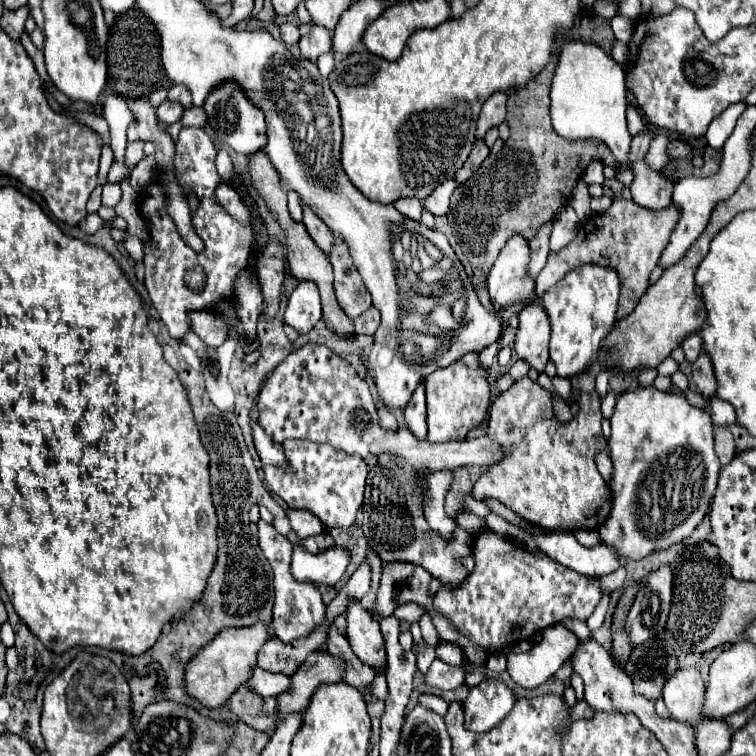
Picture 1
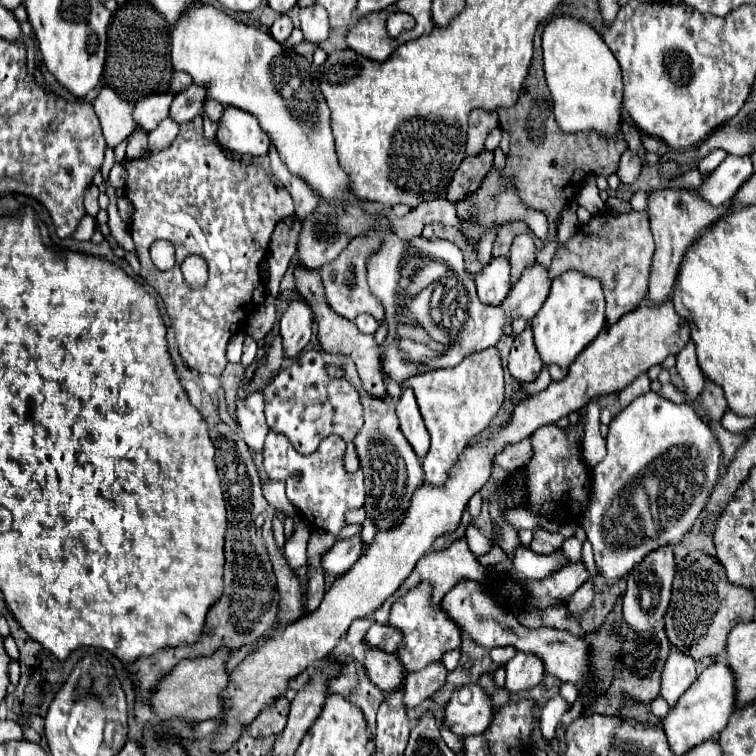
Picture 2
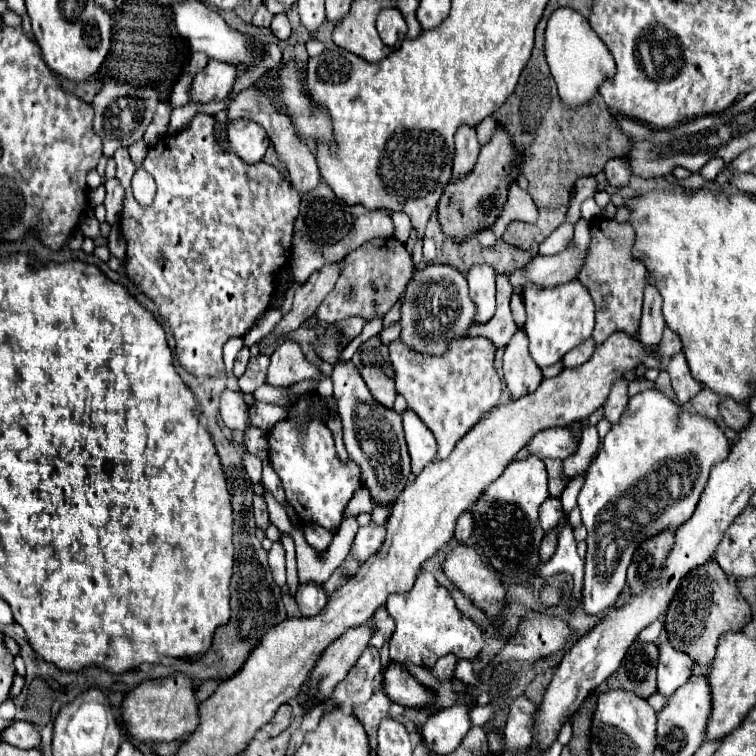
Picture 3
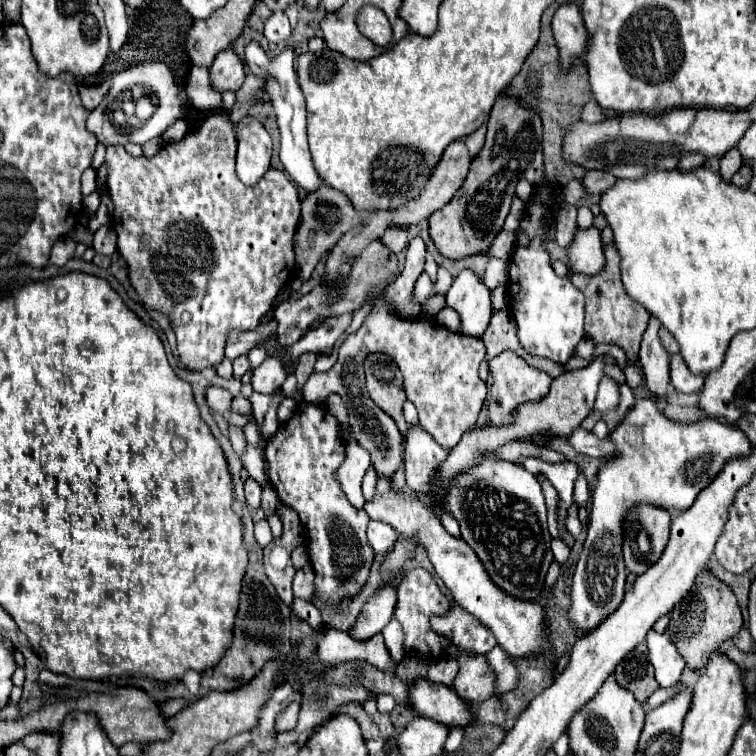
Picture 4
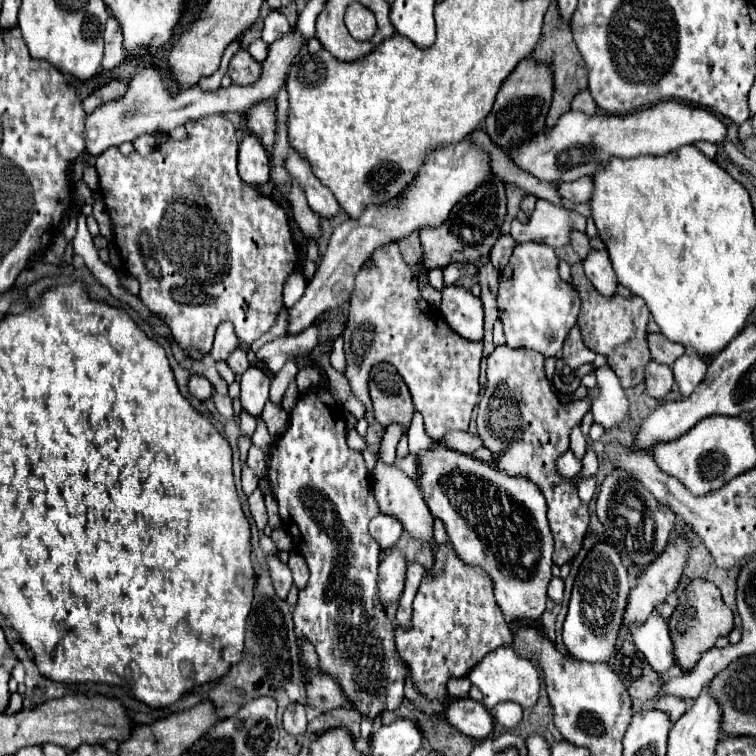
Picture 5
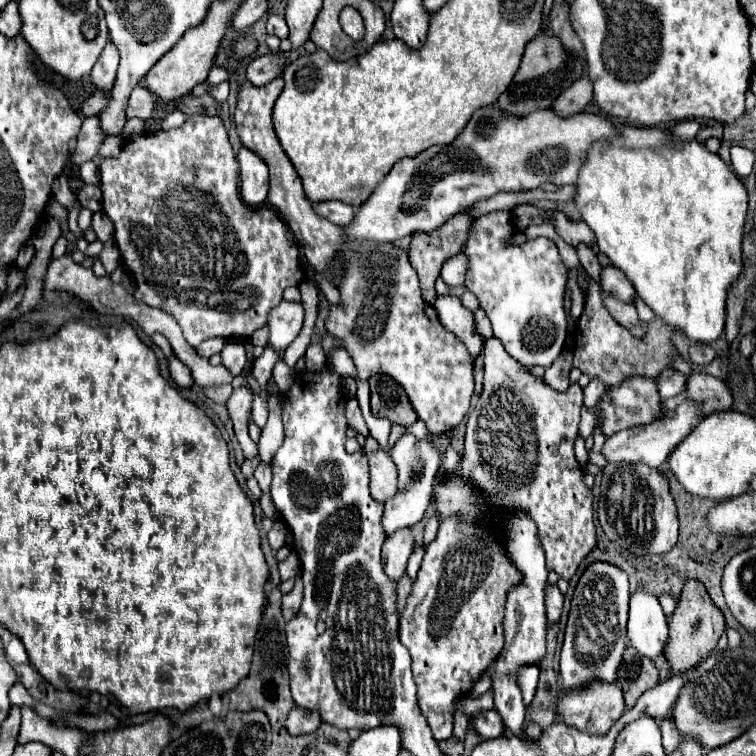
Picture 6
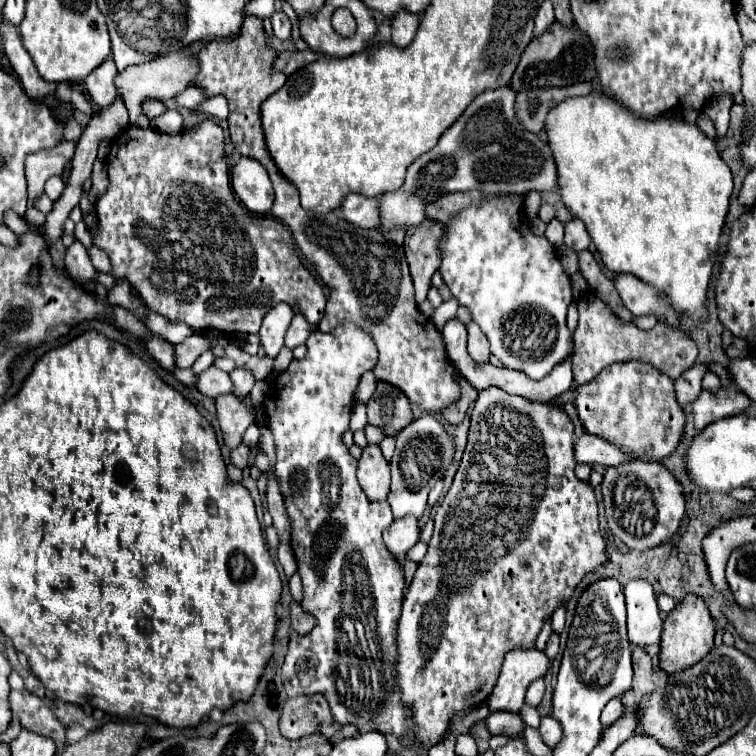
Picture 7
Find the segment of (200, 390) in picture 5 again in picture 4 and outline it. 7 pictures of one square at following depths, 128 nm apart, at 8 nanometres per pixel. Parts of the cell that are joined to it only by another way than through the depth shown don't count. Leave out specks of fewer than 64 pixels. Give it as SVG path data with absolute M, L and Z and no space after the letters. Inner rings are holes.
M210 386L208 392L206 392L206 400L208 400L208 406L220 414L220 416L228 416L230 414L230 408L232 408L232 394L224 388L218 388L218 386Z

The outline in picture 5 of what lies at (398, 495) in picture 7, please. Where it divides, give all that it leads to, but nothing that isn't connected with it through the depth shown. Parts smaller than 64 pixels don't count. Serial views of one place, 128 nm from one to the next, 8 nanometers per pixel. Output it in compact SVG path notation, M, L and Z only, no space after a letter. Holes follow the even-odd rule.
M408 454L408 458L404 458L404 460L396 460L396 466L398 468L402 468L412 480L416 480L416 476L418 476L418 456L416 454ZM378 514L376 518L370 520L370 536L380 544L382 550L394 548L402 530L404 530L402 524L398 524L398 520L386 514Z

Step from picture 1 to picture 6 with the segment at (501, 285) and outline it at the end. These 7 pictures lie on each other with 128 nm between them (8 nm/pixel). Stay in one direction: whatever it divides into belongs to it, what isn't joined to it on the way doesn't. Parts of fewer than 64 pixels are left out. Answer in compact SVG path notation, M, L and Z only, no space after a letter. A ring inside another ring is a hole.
M438 296L434 304L438 316L442 316L442 326L450 330L458 340L462 340L472 356L478 356L482 348L482 336L474 324L474 312L468 310L456 296Z

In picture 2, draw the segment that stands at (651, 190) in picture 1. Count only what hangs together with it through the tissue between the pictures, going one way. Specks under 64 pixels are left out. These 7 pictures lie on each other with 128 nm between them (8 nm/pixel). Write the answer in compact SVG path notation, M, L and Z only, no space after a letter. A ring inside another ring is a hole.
M666 188L666 190L654 190L648 196L648 216L650 216L650 226L652 226L652 234L654 234L654 242L656 242L656 254L652 260L652 274L650 274L650 288L648 288L648 298L654 302L660 302L664 298L668 298L668 294L672 292L674 286L674 278L676 272L680 268L680 260L684 258L684 252L690 248L690 244L694 244L694 238L698 238L704 228L712 222L716 222L718 218L722 218L728 212L730 202L712 208L706 202L702 202L700 198L688 194L686 190L680 192L676 188Z

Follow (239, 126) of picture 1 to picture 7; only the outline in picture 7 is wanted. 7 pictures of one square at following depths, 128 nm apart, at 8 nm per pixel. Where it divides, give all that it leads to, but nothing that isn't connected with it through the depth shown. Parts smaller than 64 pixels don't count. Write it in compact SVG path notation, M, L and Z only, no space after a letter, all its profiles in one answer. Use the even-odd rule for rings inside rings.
M240 158L232 168L232 188L238 200L252 214L268 214L274 202L274 190L266 168L252 158Z

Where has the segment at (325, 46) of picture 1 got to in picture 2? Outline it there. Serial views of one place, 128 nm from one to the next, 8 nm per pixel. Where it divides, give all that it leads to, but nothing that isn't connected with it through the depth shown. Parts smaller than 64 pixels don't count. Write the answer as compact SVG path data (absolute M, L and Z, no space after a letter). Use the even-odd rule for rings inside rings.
M310 6L300 10L300 28L304 32L304 40L312 44L320 44L328 38L328 14L320 6Z

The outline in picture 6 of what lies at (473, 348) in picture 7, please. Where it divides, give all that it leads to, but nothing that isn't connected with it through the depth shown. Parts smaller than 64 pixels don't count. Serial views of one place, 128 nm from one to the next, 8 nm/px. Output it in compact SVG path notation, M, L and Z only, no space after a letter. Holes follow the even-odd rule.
M496 338L486 340L484 356L484 390L474 410L468 416L464 462L460 476L470 478L484 492L490 492L498 504L508 508L524 508L538 524L542 548L546 552L548 570L556 570L558 576L570 580L580 566L582 558L596 544L596 526L592 514L592 492L584 486L582 472L574 458L574 440L578 436L580 410L584 406L584 394L580 384L572 384L568 392L560 394L552 390L542 378L530 374L526 366L512 360L504 346ZM446 518L440 522L438 536L426 546L424 562L420 566L416 584L412 584L412 594L400 614L400 642L412 654L412 674L418 686L420 710L426 716L436 740L446 740L452 736L452 712L456 696L468 692L480 674L498 658L504 646L504 602L508 590L520 582L520 572L512 568L508 556L490 540L482 538L480 530L460 526L456 518Z

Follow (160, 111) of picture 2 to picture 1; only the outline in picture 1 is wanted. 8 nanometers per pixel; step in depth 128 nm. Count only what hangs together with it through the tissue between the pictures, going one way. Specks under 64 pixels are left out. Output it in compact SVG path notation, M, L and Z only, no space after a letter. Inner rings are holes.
M106 94L102 98L102 108L104 108L104 120L110 126L110 146L114 150L114 164L108 172L108 178L112 182L120 182L126 174L122 166L122 158L124 158L126 144L128 144L126 128L132 122L132 114L126 106L126 100L120 96L112 96L112 94Z

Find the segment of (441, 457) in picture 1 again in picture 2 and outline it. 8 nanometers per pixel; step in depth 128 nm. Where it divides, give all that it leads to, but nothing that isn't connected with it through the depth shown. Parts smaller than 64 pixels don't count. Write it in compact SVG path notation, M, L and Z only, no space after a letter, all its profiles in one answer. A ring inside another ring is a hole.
M306 350L296 360L292 360L290 366L282 368L276 378L266 386L264 402L268 426L274 432L284 434L302 454L314 452L320 440L330 434L336 434L346 442L354 442L356 432L360 432L364 424L360 392L346 376L330 376L328 364L318 350ZM524 438L516 444L508 444L508 448L504 448L504 452L498 452L496 460L492 464L500 466L504 470L516 470L522 464L526 464L528 458L530 458L530 440Z

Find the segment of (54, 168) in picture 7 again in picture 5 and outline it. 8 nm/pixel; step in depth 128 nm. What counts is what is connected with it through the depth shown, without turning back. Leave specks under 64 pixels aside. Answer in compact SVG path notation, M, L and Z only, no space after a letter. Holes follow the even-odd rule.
M290 32L288 36L284 36L282 40L274 42L268 48L268 58L262 62L262 76L252 86L236 88L236 84L232 84L230 88L218 88L216 92L202 92L198 86L192 86L192 88L178 90L176 94L170 94L160 68L144 66L128 82L128 88L120 98L110 100L108 104L102 104L92 114L88 114L88 118L86 118L86 150L94 156L100 156L110 146L120 146L126 140L132 142L144 134L156 136L160 132L170 132L178 126L184 126L188 120L200 120L200 118L208 118L214 114L222 116L228 112L246 114L248 108L252 108L254 104L276 98L280 94L280 90L286 86L288 68L290 68L292 60L296 58L296 54L300 52L300 48L302 48L300 36Z

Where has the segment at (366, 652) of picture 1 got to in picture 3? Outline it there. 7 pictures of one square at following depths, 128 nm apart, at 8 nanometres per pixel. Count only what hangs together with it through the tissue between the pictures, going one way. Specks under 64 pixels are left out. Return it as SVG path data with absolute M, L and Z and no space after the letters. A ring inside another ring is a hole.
M390 662L384 668L382 688L386 696L400 706L428 706L432 702L428 688L396 662Z

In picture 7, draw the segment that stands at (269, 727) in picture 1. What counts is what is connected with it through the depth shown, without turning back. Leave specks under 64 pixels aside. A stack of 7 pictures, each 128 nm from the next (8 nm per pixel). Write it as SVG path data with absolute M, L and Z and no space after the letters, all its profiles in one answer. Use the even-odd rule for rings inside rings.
M300 696L286 700L280 716L280 732L288 740L298 740L316 732L332 738L336 730L340 730L340 724L336 726L332 720L324 696Z

